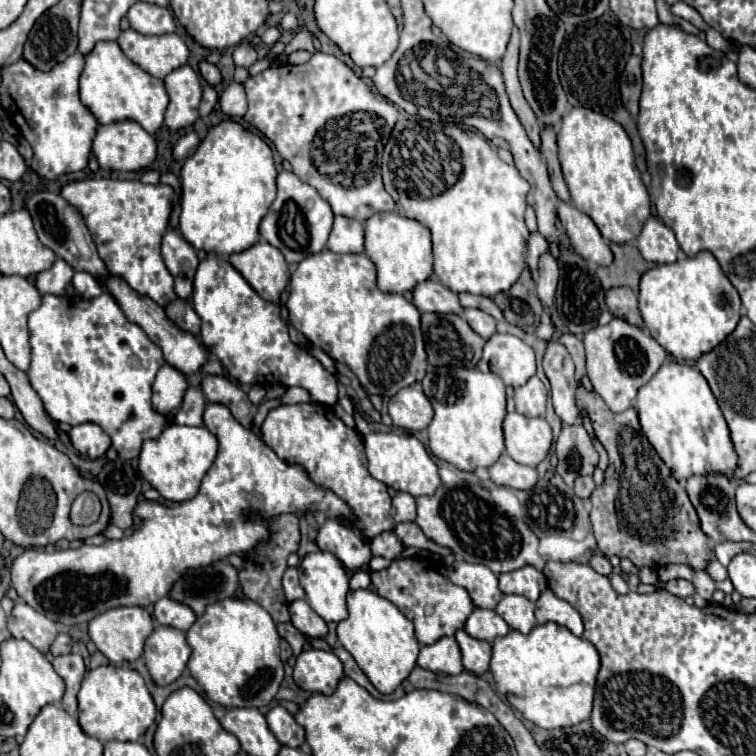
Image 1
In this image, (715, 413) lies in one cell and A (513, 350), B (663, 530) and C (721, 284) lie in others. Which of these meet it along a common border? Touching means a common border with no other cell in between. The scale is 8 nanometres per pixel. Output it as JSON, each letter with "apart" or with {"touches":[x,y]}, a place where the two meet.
{"A":"apart","B":{"touches":[654,447]},"C":{"touches":[684,361]}}

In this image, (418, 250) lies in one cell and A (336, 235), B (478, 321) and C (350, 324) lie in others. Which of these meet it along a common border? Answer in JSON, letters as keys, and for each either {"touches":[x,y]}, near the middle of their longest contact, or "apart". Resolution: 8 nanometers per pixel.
{"A":{"touches":[364,237]},"B":"apart","C":{"touches":[375,277]}}

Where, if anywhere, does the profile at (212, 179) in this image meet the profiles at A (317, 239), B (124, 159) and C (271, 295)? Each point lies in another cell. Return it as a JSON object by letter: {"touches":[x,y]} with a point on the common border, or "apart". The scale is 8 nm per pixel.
{"A":{"touches":[268,207]},"B":"apart","C":{"touches":[244,249]}}

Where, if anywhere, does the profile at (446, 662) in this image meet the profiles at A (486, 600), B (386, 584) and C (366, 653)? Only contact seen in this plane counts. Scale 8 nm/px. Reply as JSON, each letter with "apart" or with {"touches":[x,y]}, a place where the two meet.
{"A":"apart","B":{"touches":[437,640]},"C":{"touches":[418,655]}}

